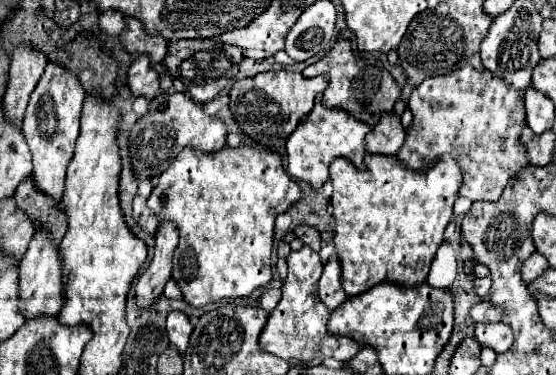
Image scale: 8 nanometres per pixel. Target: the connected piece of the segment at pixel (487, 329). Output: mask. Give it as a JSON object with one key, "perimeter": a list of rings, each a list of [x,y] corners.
{"perimeter":[[[475,323],[475,335],[481,347],[489,347],[495,353],[505,353],[513,343],[513,333],[505,323]]]}

